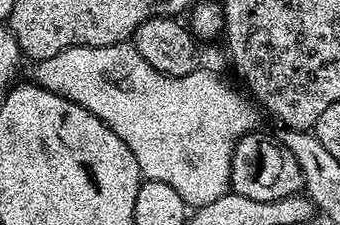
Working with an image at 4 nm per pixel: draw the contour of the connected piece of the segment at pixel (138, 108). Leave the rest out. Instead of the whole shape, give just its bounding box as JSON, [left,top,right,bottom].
[33,41,258,208]

